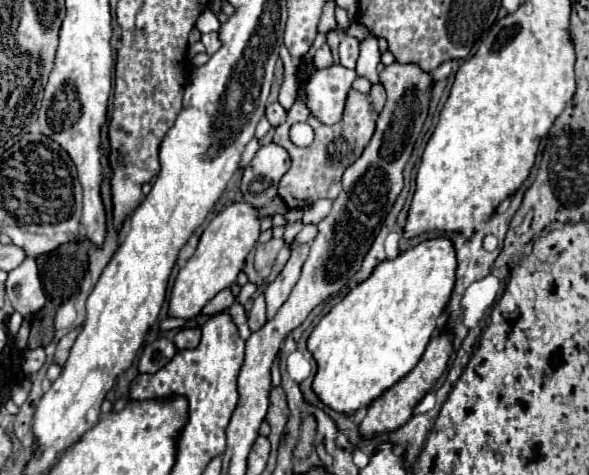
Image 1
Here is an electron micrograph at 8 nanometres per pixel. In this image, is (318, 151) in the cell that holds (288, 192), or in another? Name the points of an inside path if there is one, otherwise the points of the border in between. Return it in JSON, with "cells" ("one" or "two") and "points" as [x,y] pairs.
{"cells":"one","points":[[306,176]]}

